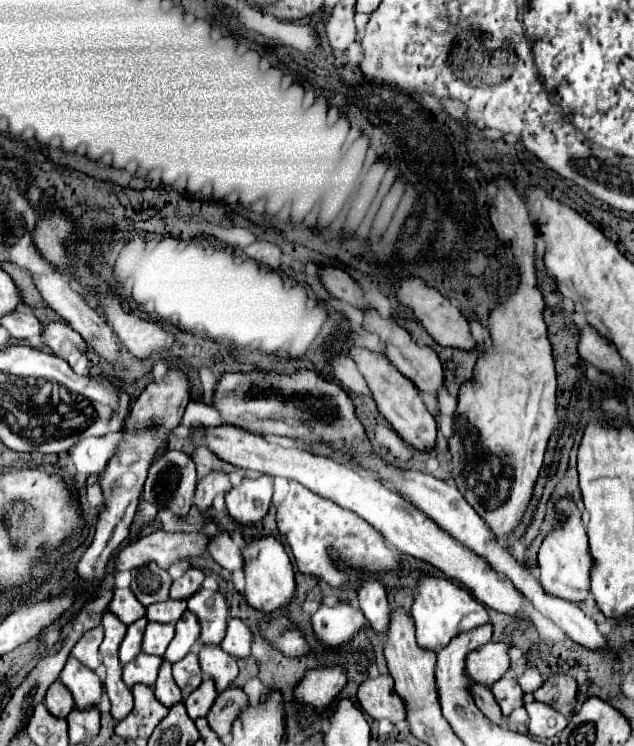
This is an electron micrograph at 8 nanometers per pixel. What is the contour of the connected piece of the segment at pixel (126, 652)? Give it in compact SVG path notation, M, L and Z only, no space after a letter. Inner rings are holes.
M140 618L128 626L128 632L120 644L120 662L122 664L128 664L142 652L142 636L144 636L146 624L148 624L148 620Z

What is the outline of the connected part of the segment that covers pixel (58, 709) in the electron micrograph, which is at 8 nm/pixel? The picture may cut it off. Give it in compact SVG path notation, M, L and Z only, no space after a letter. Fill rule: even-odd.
M60 680L48 688L44 704L46 704L48 712L56 718L66 718L74 710L72 694L64 688L64 684L60 684Z

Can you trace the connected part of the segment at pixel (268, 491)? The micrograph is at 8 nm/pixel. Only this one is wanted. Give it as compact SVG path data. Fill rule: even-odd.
M262 474L258 478L242 478L242 484L226 494L226 508L230 516L242 524L254 524L262 520L272 500L272 476Z

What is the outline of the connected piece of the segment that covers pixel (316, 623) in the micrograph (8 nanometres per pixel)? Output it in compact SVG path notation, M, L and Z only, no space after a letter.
M344 600L334 606L320 604L320 608L312 614L312 626L322 644L336 648L350 642L352 636L364 626L364 614L360 608L354 608Z

